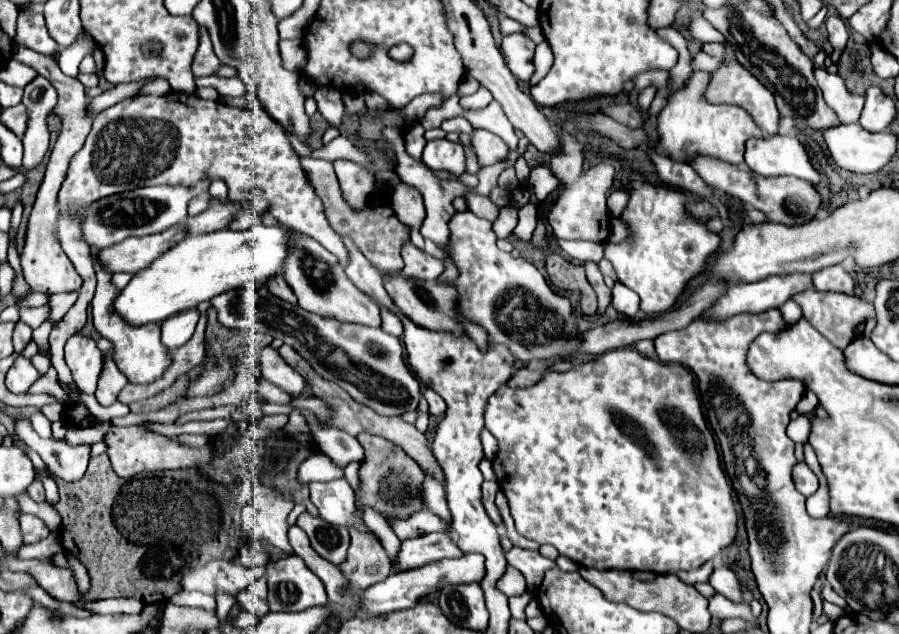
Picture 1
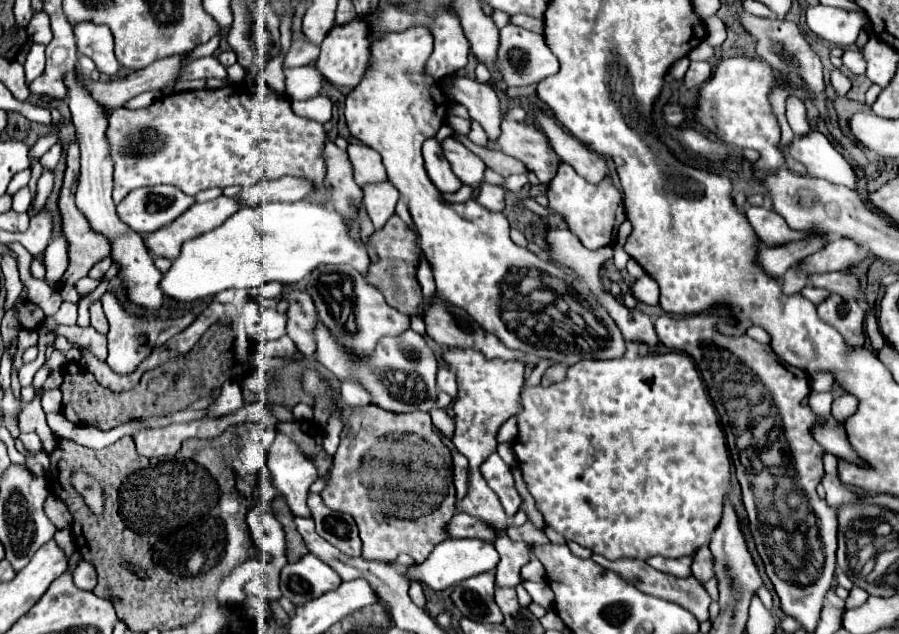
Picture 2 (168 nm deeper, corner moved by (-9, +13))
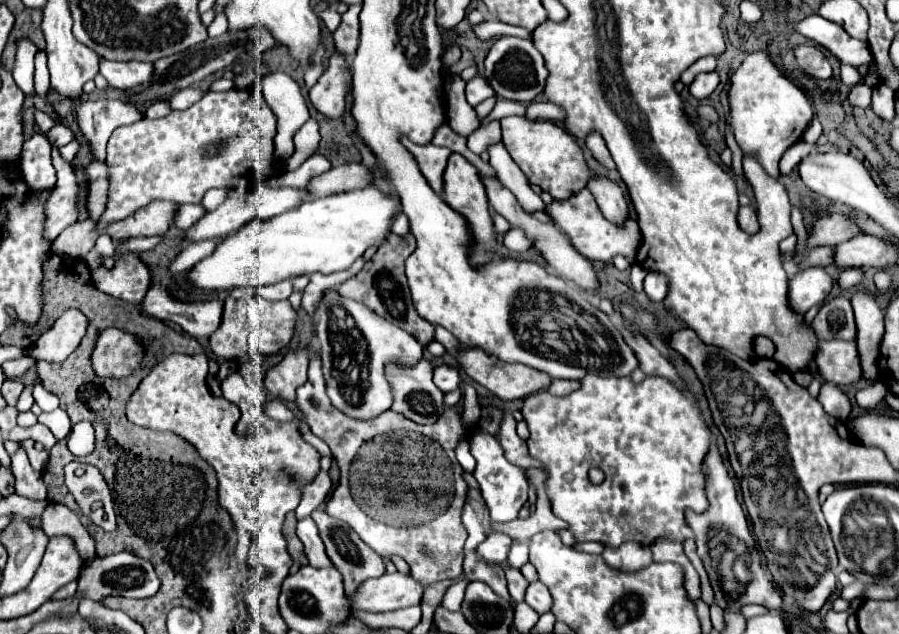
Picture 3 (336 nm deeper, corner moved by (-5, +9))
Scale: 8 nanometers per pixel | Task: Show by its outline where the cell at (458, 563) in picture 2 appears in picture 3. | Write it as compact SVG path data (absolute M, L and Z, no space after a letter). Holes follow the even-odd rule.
M491 533L477 549L475 553L487 561L487 563L495 563L495 565L503 565L507 561L507 553L509 553L509 547L513 545L513 541L507 537L507 535L501 535L501 533Z

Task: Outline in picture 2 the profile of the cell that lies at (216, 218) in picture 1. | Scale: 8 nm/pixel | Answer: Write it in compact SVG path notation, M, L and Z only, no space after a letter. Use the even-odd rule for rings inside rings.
M281 177L277 181L257 183L253 187L243 189L239 201L247 207L269 203L269 201L301 201L309 197L315 189L313 181L305 181L299 177Z

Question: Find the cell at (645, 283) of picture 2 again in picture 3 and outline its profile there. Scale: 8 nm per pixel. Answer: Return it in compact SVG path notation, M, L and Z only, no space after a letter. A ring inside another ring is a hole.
M647 273L645 281L643 281L643 287L645 287L645 293L647 297L657 303L657 301L663 301L665 295L667 295L667 279L659 273Z

